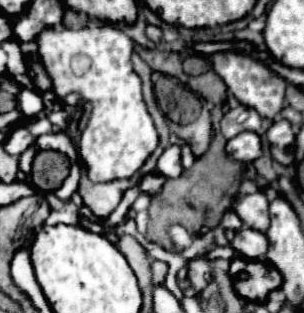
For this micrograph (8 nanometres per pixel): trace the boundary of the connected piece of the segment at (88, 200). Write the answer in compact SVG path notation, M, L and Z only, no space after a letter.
M137 172L135 176L131 176L127 180L111 180L111 182L105 182L105 184L95 184L85 174L81 174L77 192L83 198L83 204L97 218L107 218L117 208L117 204L121 202L123 192L127 188L131 188L131 186L137 186L139 180L141 180L141 176L143 174Z

